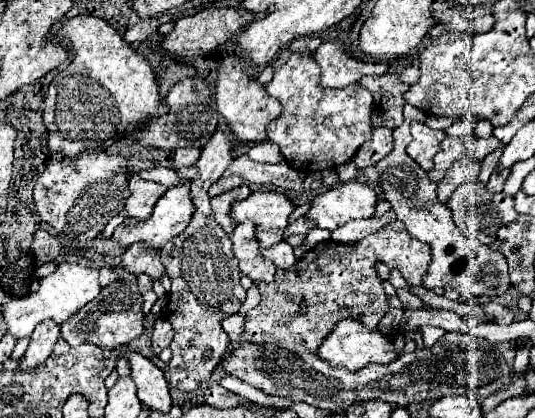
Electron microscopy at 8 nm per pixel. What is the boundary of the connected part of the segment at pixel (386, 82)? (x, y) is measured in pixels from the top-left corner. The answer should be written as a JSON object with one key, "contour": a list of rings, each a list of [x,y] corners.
{"contour":[[[383,74],[383,76],[365,76],[359,82],[373,95],[374,110],[372,126],[397,128],[403,124],[403,94],[411,88],[409,84],[399,80],[399,74]]]}

